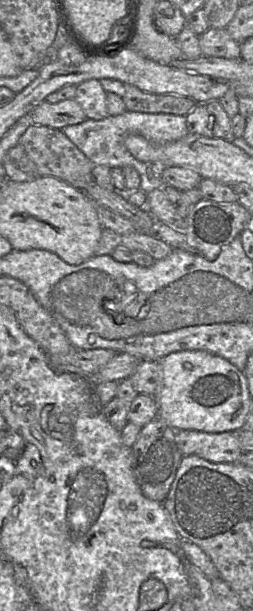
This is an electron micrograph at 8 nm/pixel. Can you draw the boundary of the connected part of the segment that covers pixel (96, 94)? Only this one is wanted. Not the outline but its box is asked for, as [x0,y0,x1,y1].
[74,79,109,120]

